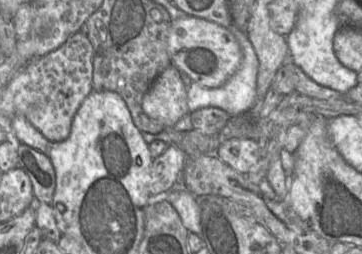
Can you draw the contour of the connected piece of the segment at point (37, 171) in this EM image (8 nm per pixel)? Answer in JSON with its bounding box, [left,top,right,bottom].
[17,142,56,204]

